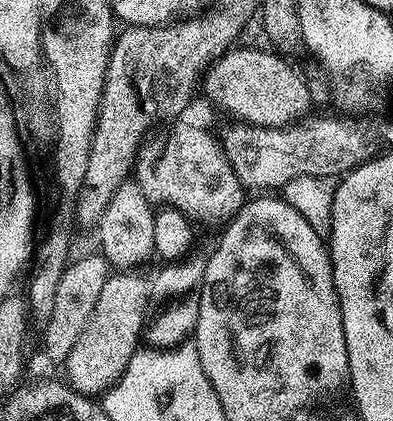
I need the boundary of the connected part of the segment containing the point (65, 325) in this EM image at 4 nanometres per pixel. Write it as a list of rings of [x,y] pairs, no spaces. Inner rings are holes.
[[[102,253],[95,255],[83,255],[79,260],[71,261],[64,269],[64,275],[56,287],[51,315],[45,319],[47,328],[43,331],[43,347],[51,358],[66,362],[73,346],[77,343],[77,337],[89,325],[89,317],[93,317],[93,309],[97,309],[97,299],[101,297],[101,289],[105,281],[113,274],[113,267],[108,263]]]

